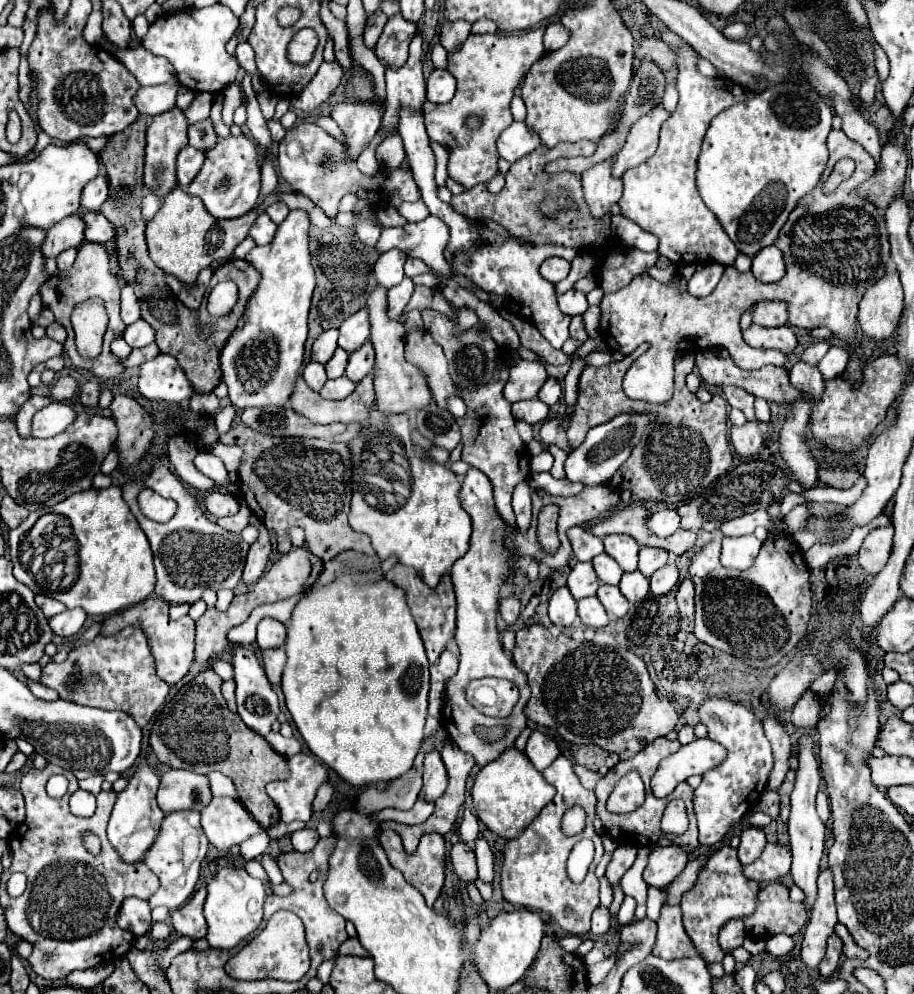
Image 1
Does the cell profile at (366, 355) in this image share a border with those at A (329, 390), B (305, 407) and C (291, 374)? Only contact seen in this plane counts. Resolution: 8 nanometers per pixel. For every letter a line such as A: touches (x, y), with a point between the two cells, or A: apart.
A: touches (350, 379)
B: touches (364, 377)
C: apart

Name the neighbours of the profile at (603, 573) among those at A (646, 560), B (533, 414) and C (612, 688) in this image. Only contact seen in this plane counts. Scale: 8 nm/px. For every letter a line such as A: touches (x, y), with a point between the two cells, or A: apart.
A: apart
B: apart
C: apart

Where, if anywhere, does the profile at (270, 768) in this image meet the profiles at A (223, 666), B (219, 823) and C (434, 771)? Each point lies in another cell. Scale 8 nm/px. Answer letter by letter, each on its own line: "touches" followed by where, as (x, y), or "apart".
A: touches (216, 673)
B: touches (250, 814)
C: apart

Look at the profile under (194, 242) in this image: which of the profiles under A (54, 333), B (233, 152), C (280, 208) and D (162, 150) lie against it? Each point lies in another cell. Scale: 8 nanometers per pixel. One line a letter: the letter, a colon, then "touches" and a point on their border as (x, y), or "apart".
A: apart
B: touches (212, 214)
C: touches (277, 200)
D: touches (169, 192)

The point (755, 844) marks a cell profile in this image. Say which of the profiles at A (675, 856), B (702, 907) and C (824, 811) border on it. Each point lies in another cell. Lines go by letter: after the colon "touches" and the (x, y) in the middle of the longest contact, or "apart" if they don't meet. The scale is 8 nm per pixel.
A: apart
B: touches (738, 857)
C: apart

